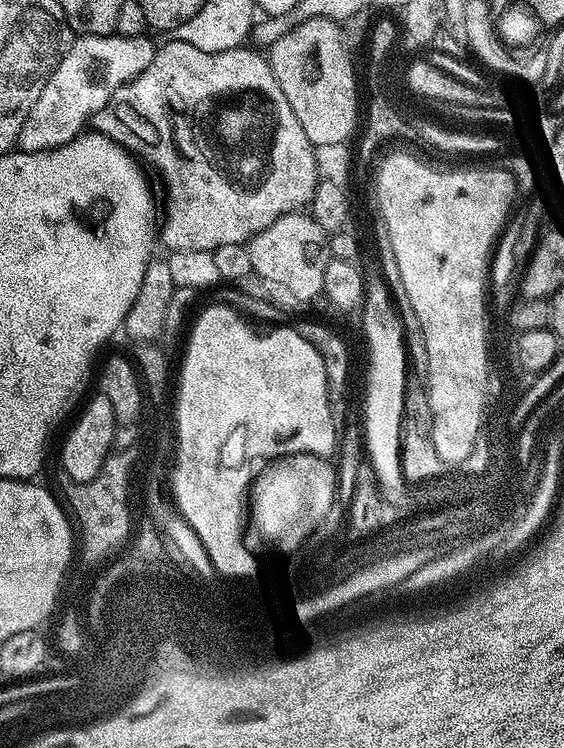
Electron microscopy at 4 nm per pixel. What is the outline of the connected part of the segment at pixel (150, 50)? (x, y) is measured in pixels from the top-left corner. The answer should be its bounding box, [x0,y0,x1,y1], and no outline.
[18,35,157,152]

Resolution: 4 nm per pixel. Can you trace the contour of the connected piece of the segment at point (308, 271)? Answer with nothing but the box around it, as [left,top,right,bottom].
[247,210,330,302]

